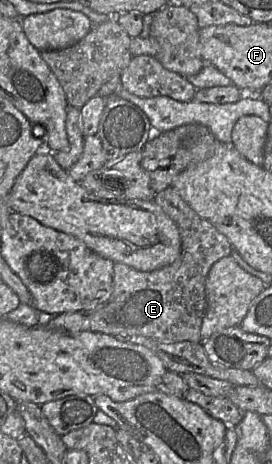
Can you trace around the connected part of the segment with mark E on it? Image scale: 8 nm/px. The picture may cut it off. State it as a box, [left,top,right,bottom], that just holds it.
[42,186,233,342]

